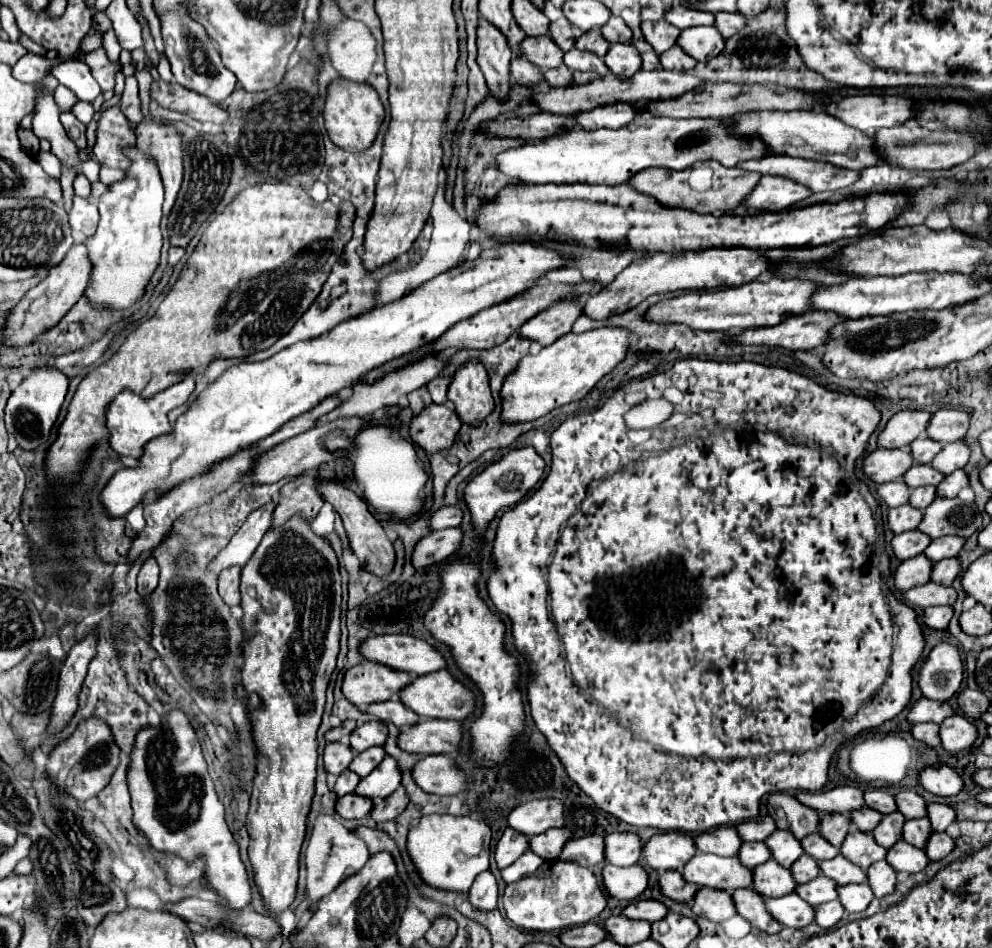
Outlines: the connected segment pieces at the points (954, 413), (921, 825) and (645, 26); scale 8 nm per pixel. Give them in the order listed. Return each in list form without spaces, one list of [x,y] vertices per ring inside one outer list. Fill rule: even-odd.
[[[938,409],[926,427],[926,435],[938,443],[960,441],[968,431],[970,417],[960,409]]]
[[[912,819],[912,821],[906,821],[904,827],[902,827],[902,839],[914,847],[924,847],[928,837],[930,837],[932,829],[928,827],[928,819]]]
[[[660,19],[660,21],[644,21],[640,27],[644,31],[646,43],[650,43],[652,49],[658,55],[668,51],[672,45],[676,45],[676,39],[680,35],[680,29],[672,27],[670,23],[664,23],[664,19]]]

